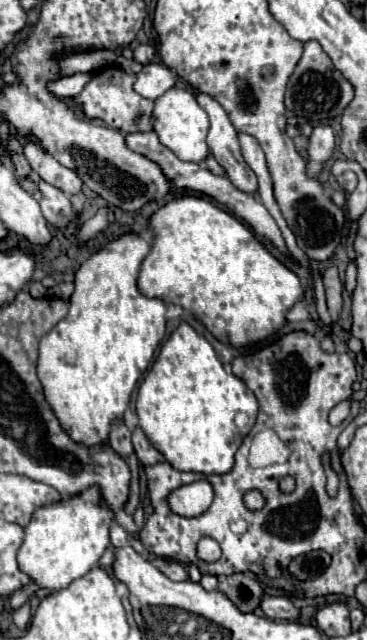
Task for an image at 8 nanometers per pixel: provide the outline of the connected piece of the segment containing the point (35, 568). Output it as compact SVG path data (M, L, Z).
M90 488L68 502L56 502L38 508L26 526L24 542L18 550L20 570L28 574L30 580L40 588L48 588L52 592L64 590L70 586L70 582L82 578L98 564L98 558L110 546L108 526L112 518L114 514L100 506L96 488Z

